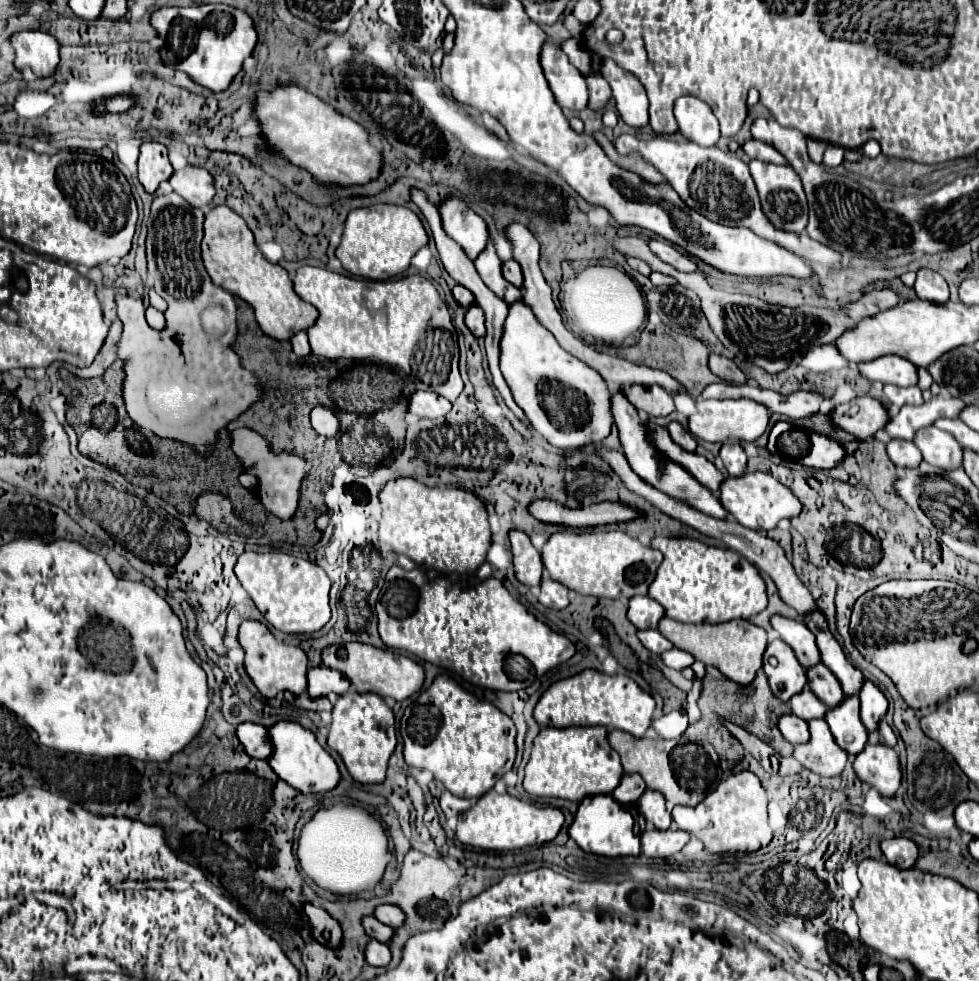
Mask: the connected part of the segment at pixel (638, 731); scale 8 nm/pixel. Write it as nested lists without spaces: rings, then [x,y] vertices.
[[[582,670],[576,676],[554,682],[538,700],[534,720],[541,727],[568,728],[570,726],[604,726],[626,730],[642,738],[652,722],[656,702],[632,678],[624,674],[608,676],[598,670]]]

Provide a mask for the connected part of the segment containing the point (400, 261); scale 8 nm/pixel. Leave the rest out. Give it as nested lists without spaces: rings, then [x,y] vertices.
[[[374,204],[368,208],[356,208],[348,214],[342,242],[336,250],[342,266],[354,276],[386,280],[394,278],[410,266],[410,258],[428,244],[428,234],[418,214],[410,208],[394,204]]]

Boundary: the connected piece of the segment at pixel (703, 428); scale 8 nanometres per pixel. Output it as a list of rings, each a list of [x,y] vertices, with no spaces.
[[[698,400],[696,402],[696,414],[692,414],[688,418],[688,430],[694,438],[706,440],[706,442],[726,442],[728,438],[758,440],[764,434],[766,426],[768,426],[768,418],[770,418],[770,412],[754,400]]]

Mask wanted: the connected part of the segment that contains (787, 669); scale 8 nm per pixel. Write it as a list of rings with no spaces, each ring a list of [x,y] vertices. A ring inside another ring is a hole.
[[[774,640],[768,644],[764,652],[764,672],[768,676],[774,696],[784,702],[802,692],[808,682],[806,670],[796,660],[794,650],[782,640]]]

